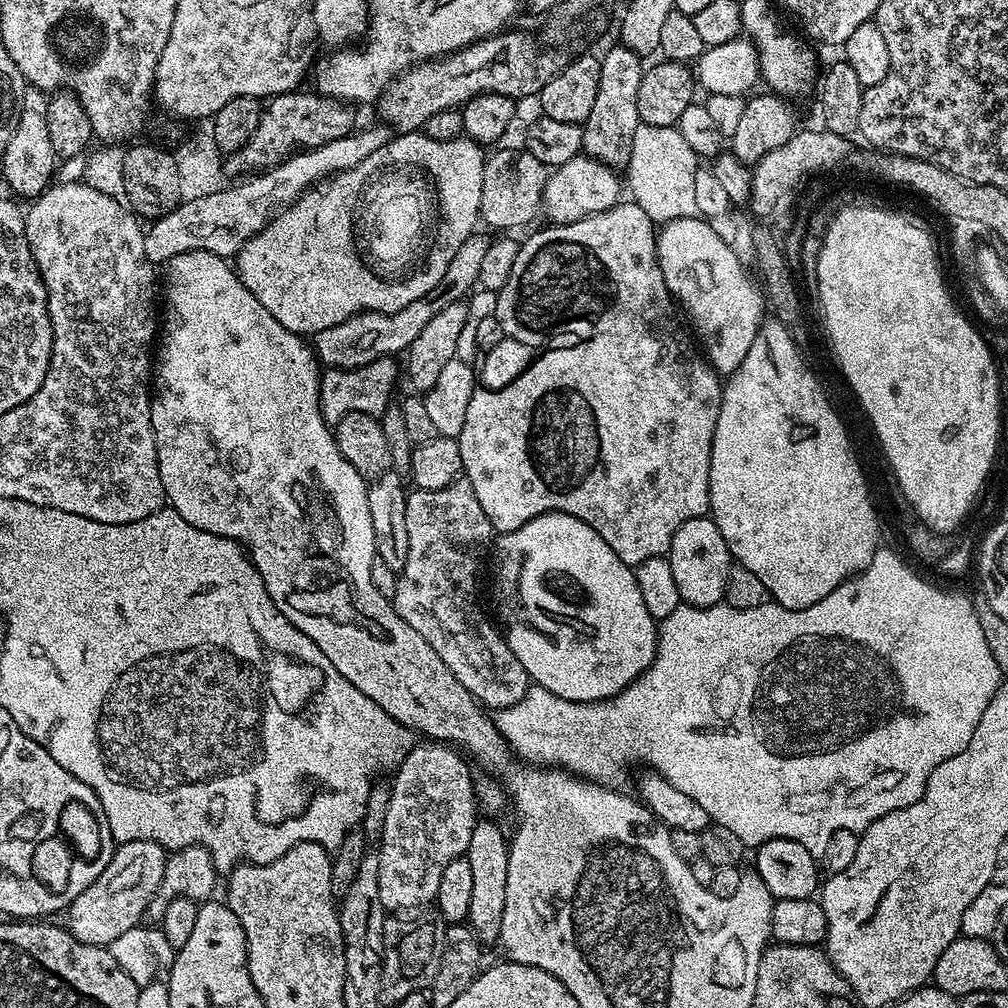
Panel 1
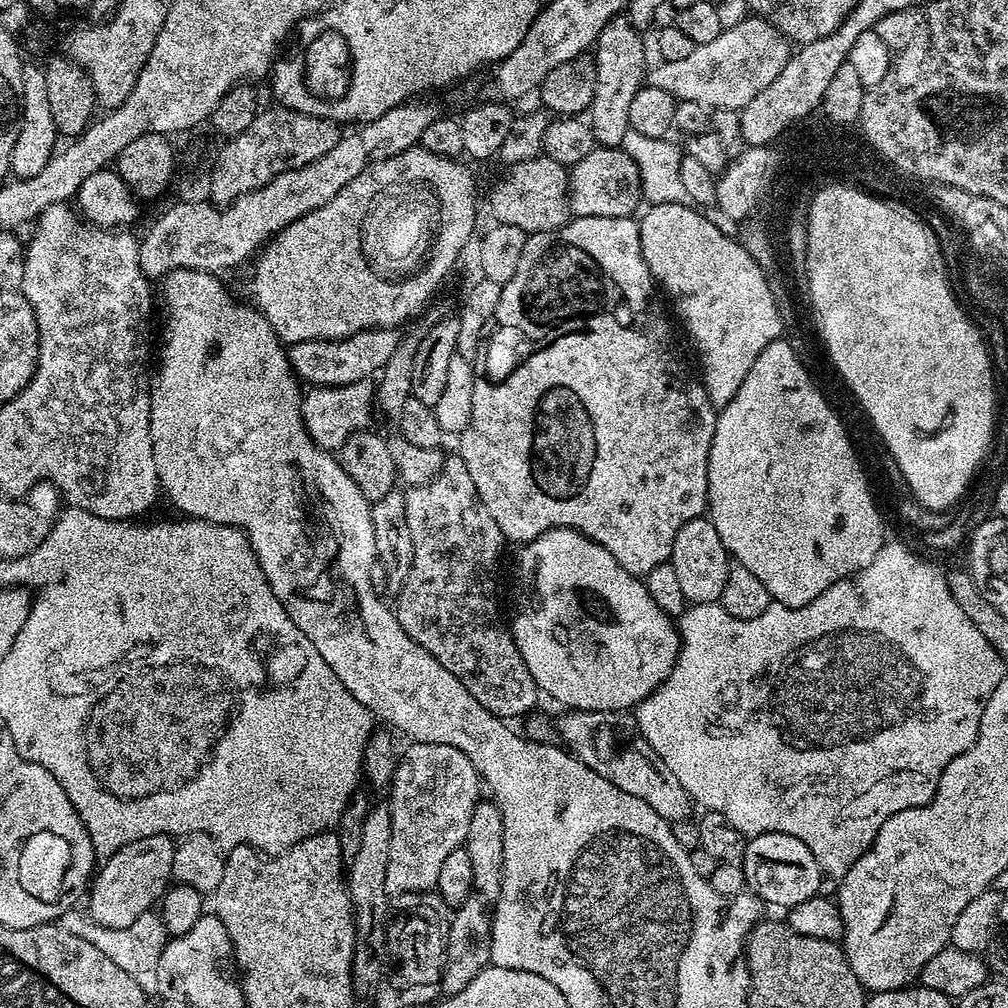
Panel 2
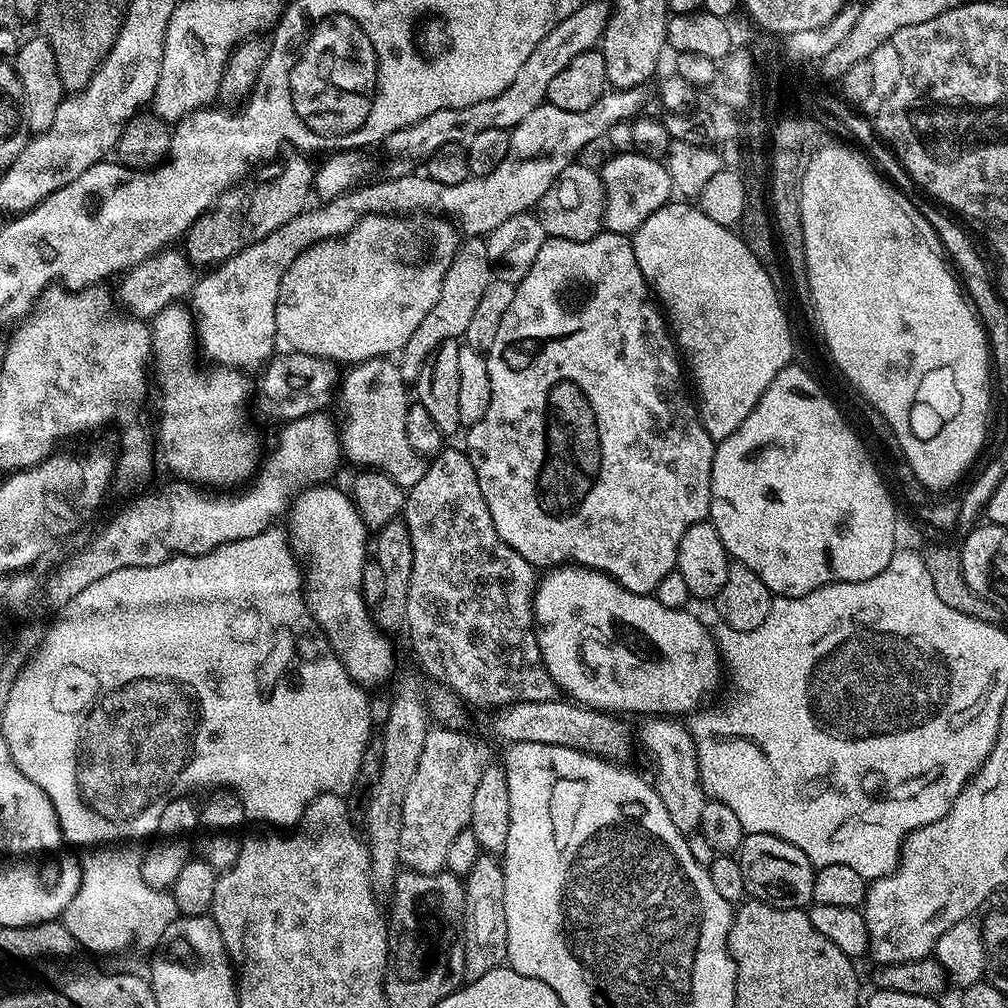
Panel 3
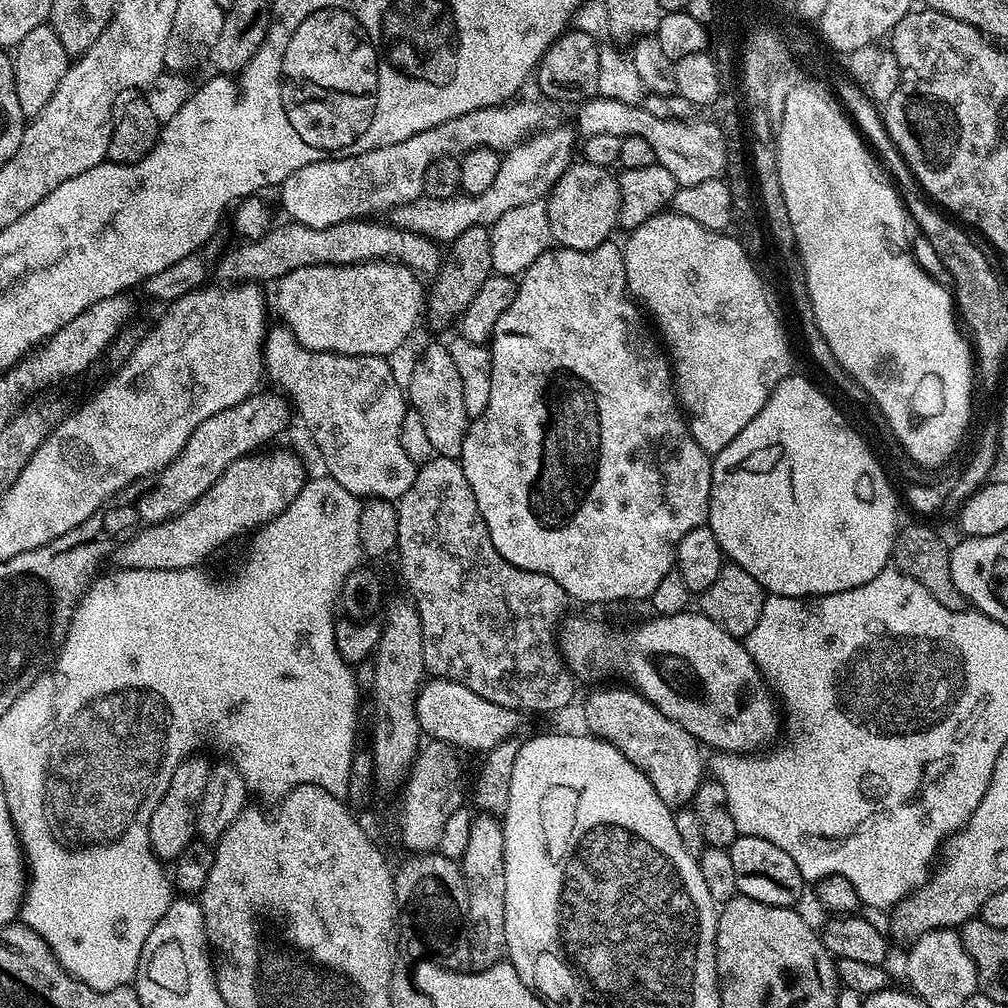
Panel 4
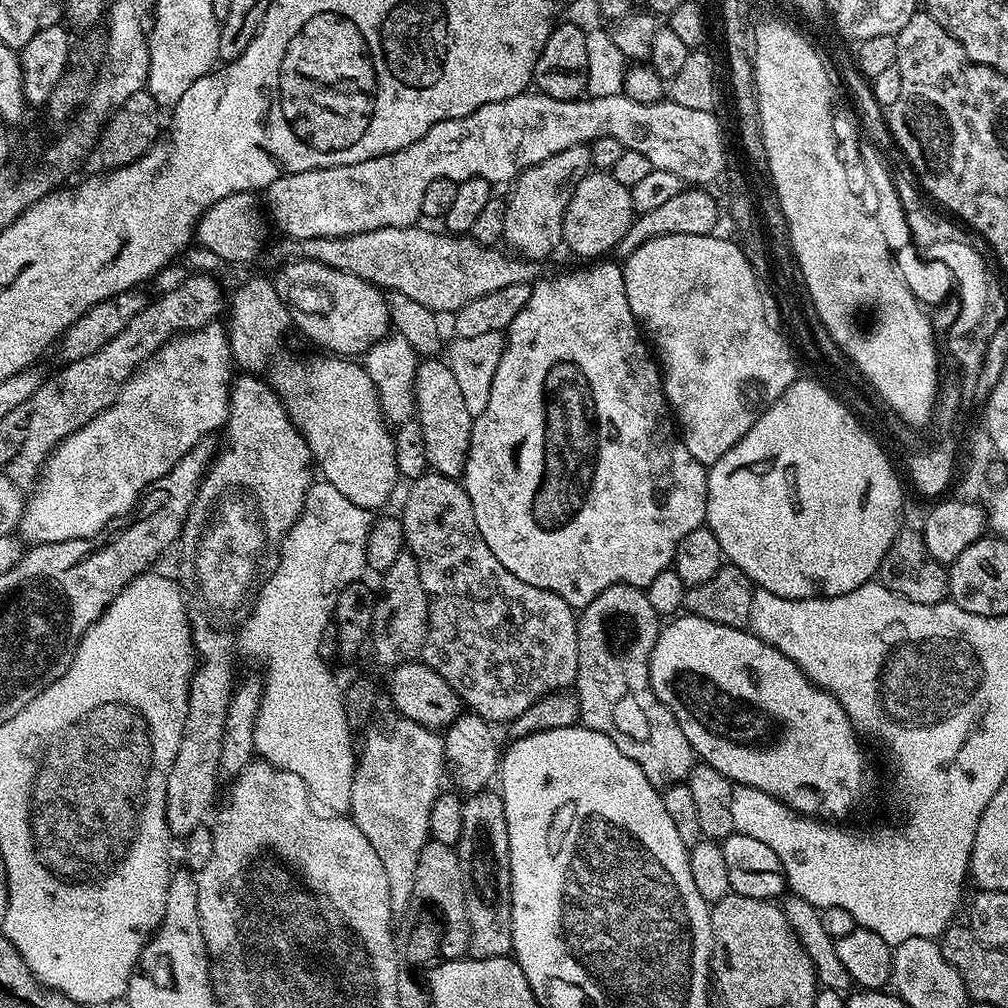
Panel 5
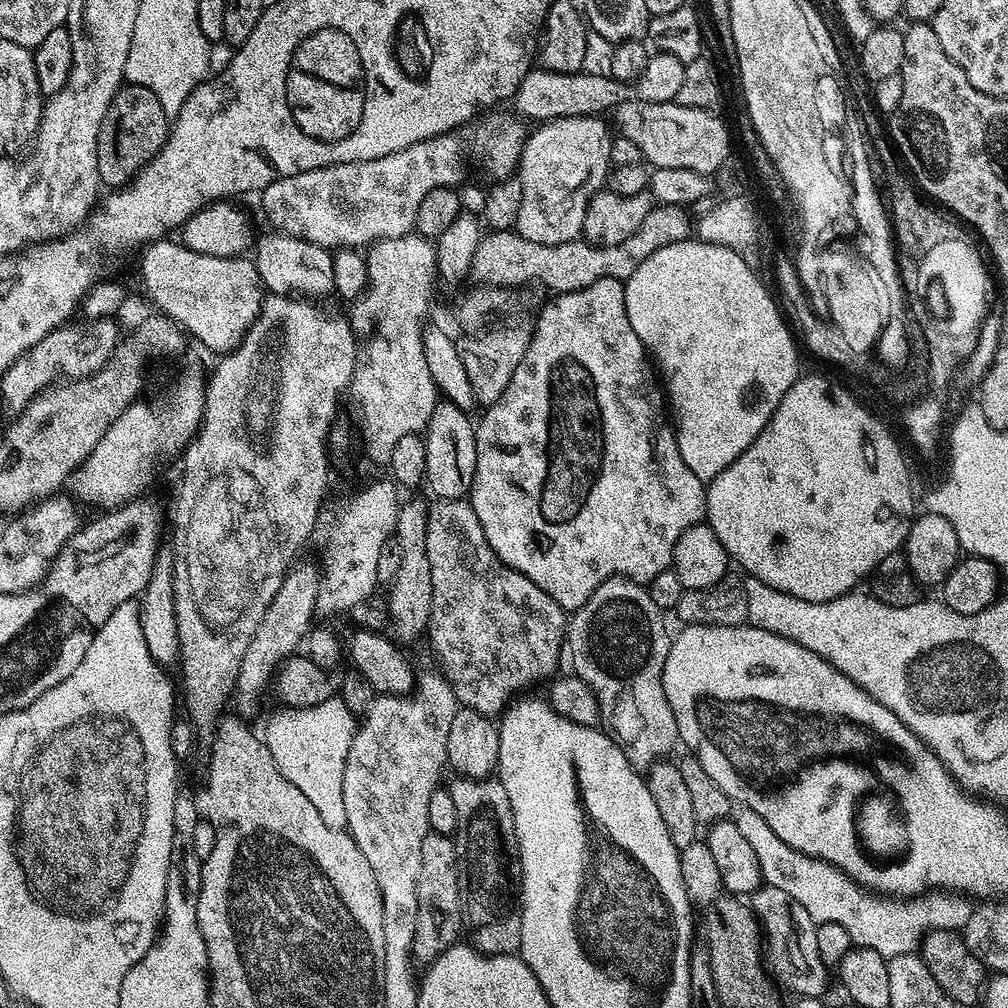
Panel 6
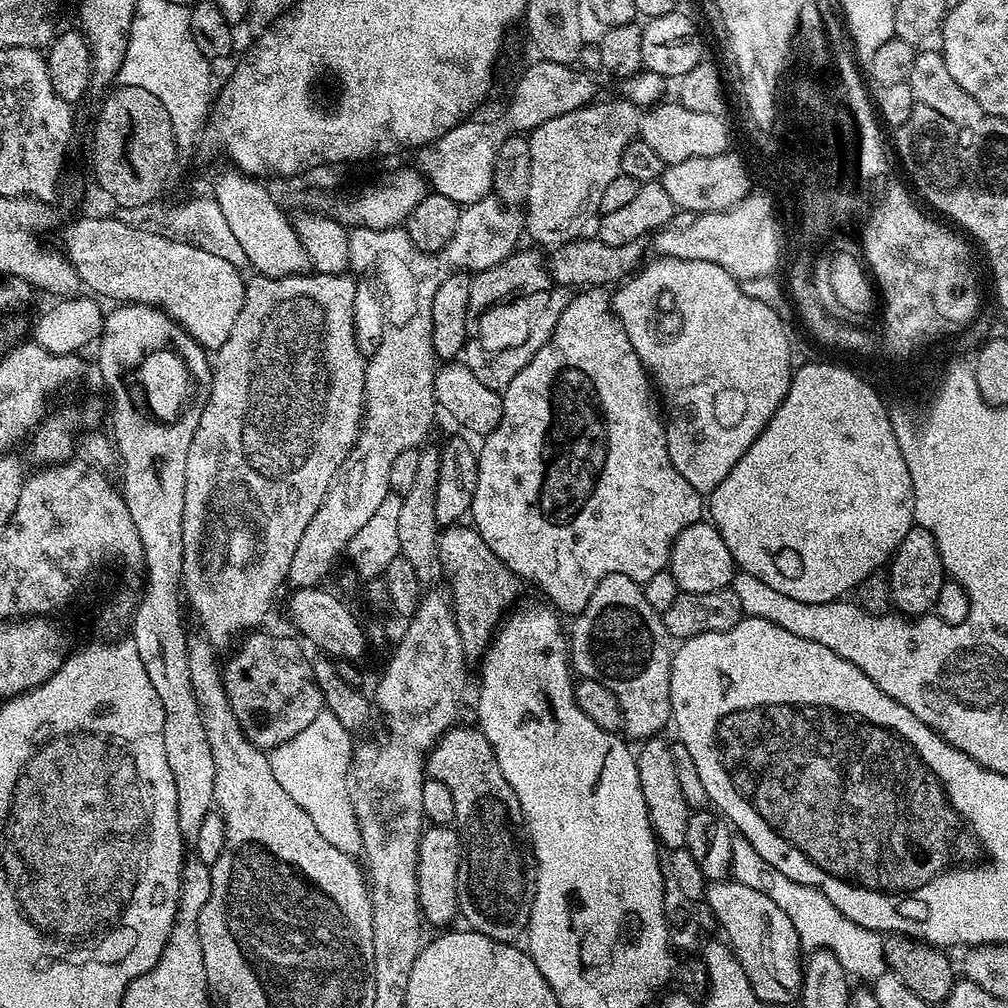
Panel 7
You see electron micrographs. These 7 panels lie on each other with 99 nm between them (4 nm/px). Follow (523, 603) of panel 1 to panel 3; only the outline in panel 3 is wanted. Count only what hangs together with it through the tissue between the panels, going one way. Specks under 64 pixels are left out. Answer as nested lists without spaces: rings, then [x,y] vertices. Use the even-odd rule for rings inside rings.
[[[571,562],[567,564],[561,564],[559,566],[553,566],[547,571],[543,573],[539,577],[536,593],[532,595],[532,618],[534,621],[534,632],[536,628],[536,636],[534,636],[534,642],[540,647],[540,657],[542,658],[542,662],[544,663],[545,670],[550,674],[550,678],[553,682],[556,683],[557,689],[567,699],[583,706],[586,708],[595,708],[599,711],[606,712],[609,714],[622,714],[620,712],[637,712],[637,717],[640,718],[676,718],[681,714],[679,712],[685,712],[685,714],[691,714],[697,709],[701,707],[700,700],[704,700],[708,695],[711,694],[712,691],[715,690],[716,687],[720,684],[720,672],[722,676],[722,661],[720,659],[720,650],[716,647],[715,639],[710,635],[710,632],[707,632],[704,629],[704,624],[699,620],[696,616],[691,616],[691,611],[682,609],[682,608],[667,608],[666,606],[662,606],[662,602],[658,602],[656,600],[655,595],[649,594],[647,596],[643,596],[642,594],[634,594],[633,592],[627,592],[623,586],[621,586],[617,580],[612,580],[609,576],[607,576],[604,572],[594,572],[590,568],[581,568],[578,564],[573,564]]]

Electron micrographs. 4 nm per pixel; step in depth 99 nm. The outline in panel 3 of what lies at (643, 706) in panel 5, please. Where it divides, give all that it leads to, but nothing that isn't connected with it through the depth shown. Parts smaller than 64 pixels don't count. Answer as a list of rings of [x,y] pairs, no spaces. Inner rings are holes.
[[[676,718],[641,719],[640,744],[652,763],[651,779],[658,798],[662,798],[662,806],[666,806],[666,814],[670,814],[670,822],[674,822],[679,832],[692,834],[699,829],[706,793],[700,785],[700,764],[691,733],[680,722]]]

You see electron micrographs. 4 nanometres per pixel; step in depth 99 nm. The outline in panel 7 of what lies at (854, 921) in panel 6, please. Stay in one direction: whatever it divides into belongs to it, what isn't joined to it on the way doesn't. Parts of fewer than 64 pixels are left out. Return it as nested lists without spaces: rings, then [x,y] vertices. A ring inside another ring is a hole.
[[[739,834],[732,838],[730,872],[734,879],[742,882],[742,886],[760,890],[762,894],[774,898],[782,910],[786,910],[790,922],[794,922],[801,949],[828,948],[837,956],[849,977],[856,979],[857,976],[860,982],[874,982],[886,970],[885,937],[881,933],[871,932],[868,928],[850,922],[850,918],[843,916],[838,906],[834,906],[834,902],[830,902],[830,898],[826,898],[818,889],[794,882],[786,878],[786,874],[774,870],[760,857],[758,850],[754,850],[754,846],[750,846],[750,842]]]

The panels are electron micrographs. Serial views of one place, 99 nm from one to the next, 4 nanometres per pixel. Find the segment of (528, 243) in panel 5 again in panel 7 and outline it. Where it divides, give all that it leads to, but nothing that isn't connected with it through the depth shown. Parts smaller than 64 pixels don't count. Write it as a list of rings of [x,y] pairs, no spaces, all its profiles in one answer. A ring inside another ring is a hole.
[[[601,99],[570,114],[562,114],[562,118],[550,118],[550,122],[538,126],[527,137],[530,150],[530,184],[526,211],[523,213],[524,226],[527,235],[530,234],[537,240],[537,245],[559,246],[577,239],[583,233],[580,231],[588,223],[591,225],[600,212],[602,193],[606,191],[606,186],[610,186],[610,182],[614,182],[614,178],[621,175],[622,154],[627,144],[637,139],[642,112],[631,100],[619,99]]]

